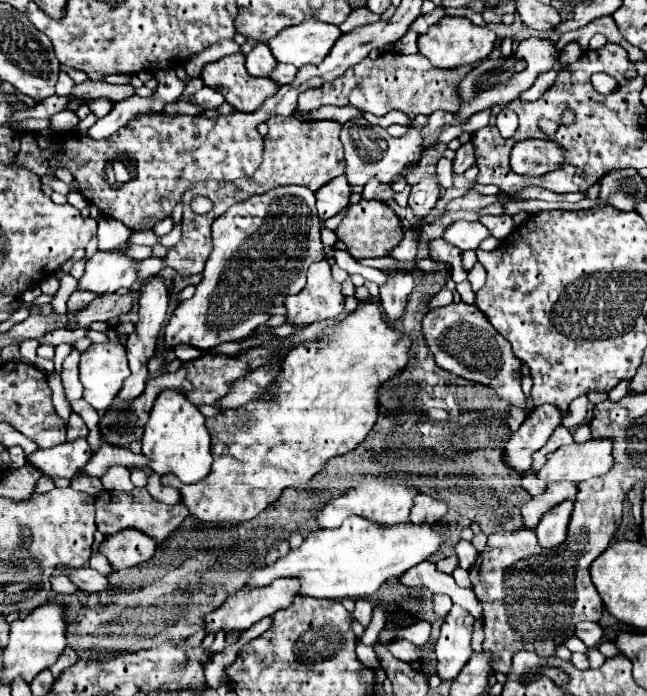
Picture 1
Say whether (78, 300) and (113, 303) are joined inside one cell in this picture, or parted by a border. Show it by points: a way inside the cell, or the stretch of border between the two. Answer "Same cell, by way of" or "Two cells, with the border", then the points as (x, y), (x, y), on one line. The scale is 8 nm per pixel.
Two cells, with the border (77, 328), (77, 313), (81, 312), (84, 308), (87, 308), (89, 306), (89, 303), (94, 298), (97, 297)

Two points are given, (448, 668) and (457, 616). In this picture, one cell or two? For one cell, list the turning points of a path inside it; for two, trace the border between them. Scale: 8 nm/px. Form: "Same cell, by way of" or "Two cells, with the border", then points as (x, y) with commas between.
Same cell, by way of (459, 643)

